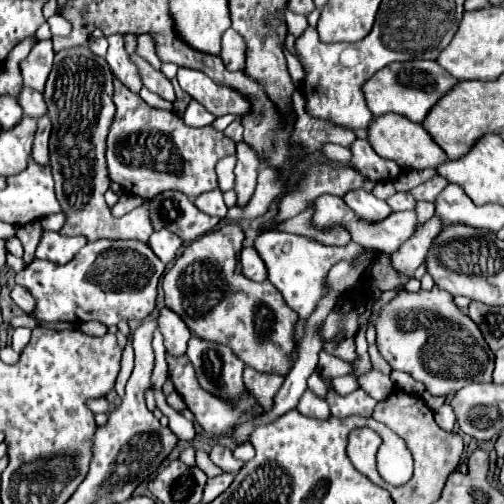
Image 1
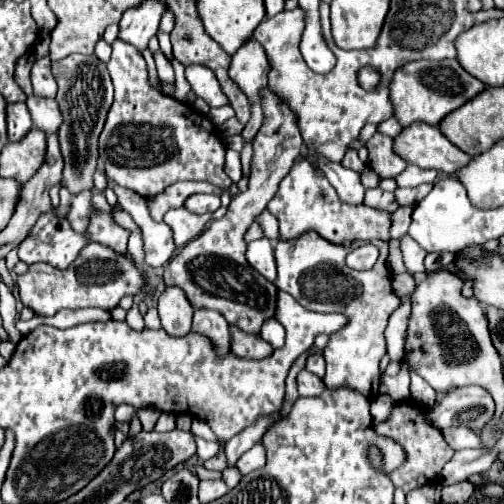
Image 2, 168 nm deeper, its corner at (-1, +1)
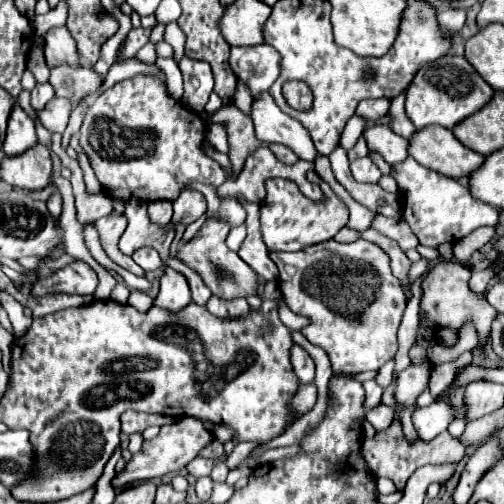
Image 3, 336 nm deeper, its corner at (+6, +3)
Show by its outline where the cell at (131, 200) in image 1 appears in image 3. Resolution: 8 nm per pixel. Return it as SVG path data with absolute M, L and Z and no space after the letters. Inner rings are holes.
M55 133L52 135L52 151L59 156L63 167L68 167L72 171L70 182L73 189L73 195L78 209L78 221L82 225L92 225L102 217L108 217L112 213L112 199L106 193L98 195L86 195L84 189L84 179L82 170L77 160L68 156L61 145L62 134Z

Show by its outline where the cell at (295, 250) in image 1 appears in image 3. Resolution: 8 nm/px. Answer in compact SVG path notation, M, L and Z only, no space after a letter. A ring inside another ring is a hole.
M334 239L324 245L310 245L294 253L270 253L280 275L278 285L286 305L296 313L310 319L310 325L302 329L304 337L322 347L332 363L334 373L356 375L370 369L380 369L388 359L396 355L396 331L402 321L406 307L406 297L402 293L400 281L392 275L388 255L374 243L358 239L354 243L336 243Z

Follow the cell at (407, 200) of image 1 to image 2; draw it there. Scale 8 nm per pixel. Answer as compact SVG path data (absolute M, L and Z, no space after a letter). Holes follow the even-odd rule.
M379 187L365 189L365 201L363 201L363 205L375 207L379 211L389 211L389 213L393 213L399 207L397 201L395 201L395 195L389 193L389 191L383 191Z

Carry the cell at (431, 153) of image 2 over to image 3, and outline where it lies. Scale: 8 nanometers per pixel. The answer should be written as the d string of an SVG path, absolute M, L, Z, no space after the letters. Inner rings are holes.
M428 125L416 131L410 137L408 155L420 165L452 179L466 177L472 169L480 167L480 161L484 161L480 153L464 147L450 129L440 125Z

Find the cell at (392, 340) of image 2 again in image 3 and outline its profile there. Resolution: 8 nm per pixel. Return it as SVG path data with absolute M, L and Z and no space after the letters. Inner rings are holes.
M389 360L383 367L379 369L379 372L375 378L375 381L383 389L386 389L393 379L394 360Z

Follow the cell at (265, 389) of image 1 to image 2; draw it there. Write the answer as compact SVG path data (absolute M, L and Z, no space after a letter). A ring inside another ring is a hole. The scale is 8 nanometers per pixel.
M229 327L231 331L231 351L245 359L263 359L273 353L273 347L261 339L261 335L247 335L239 327Z

